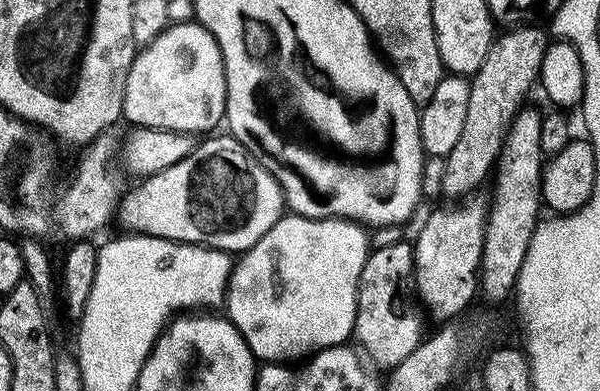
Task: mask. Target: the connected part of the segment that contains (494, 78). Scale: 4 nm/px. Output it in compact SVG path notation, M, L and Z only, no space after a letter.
M513 25L496 36L483 57L483 65L469 79L470 97L468 98L467 117L463 131L449 155L444 156L445 168L441 171L441 191L446 200L461 201L472 195L485 178L490 178L496 168L501 147L505 144L505 134L513 123L517 112L526 106L525 94L538 82L543 53L551 42L550 36L541 27Z

